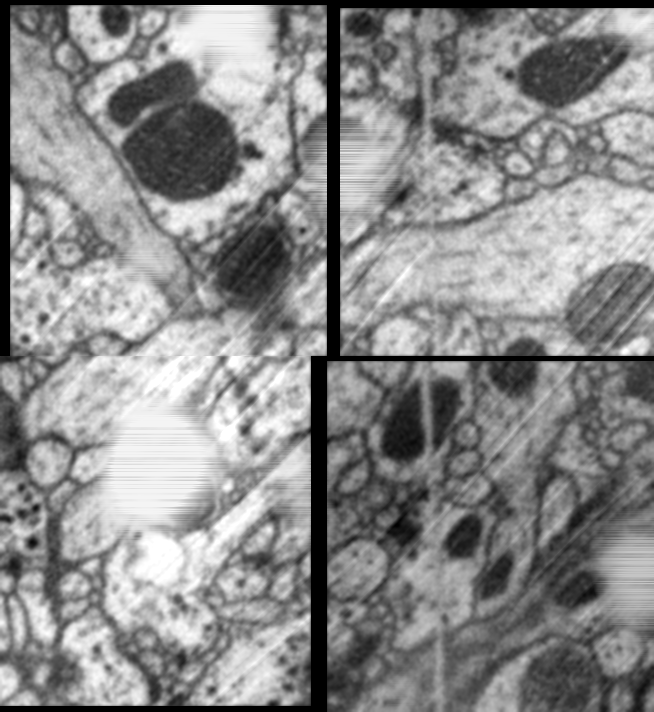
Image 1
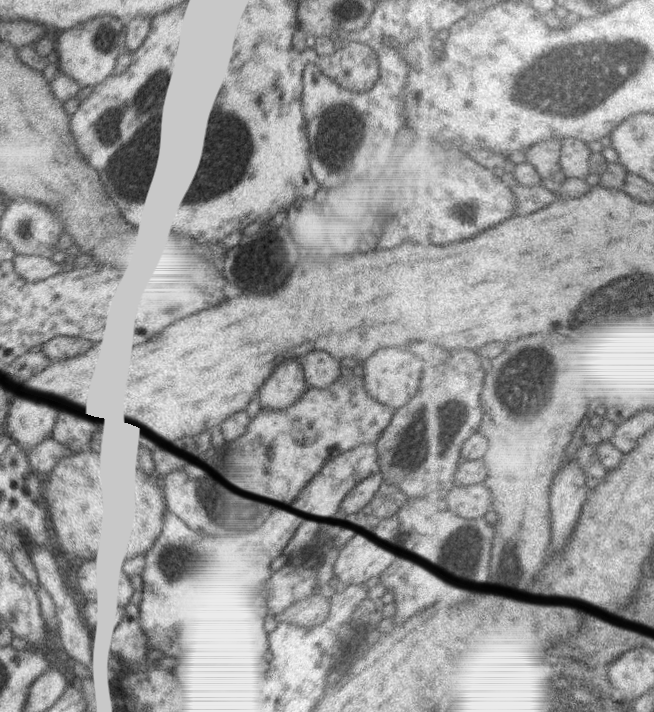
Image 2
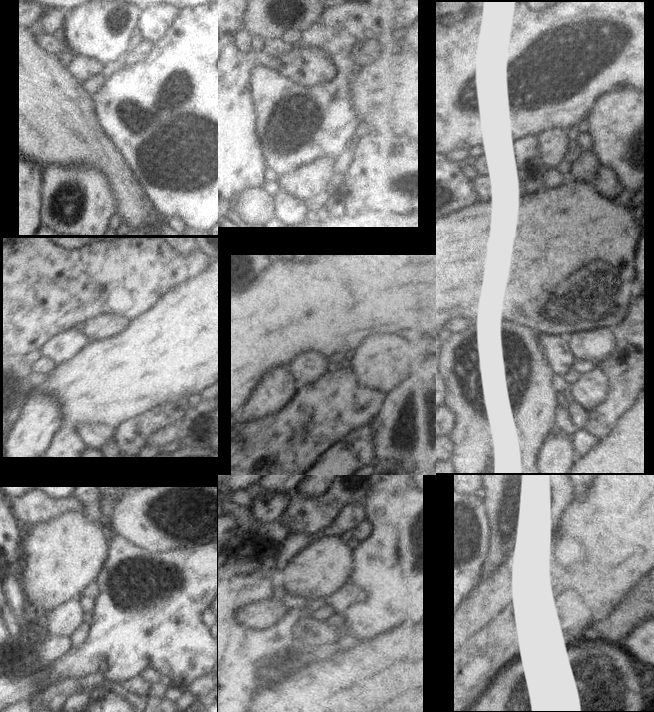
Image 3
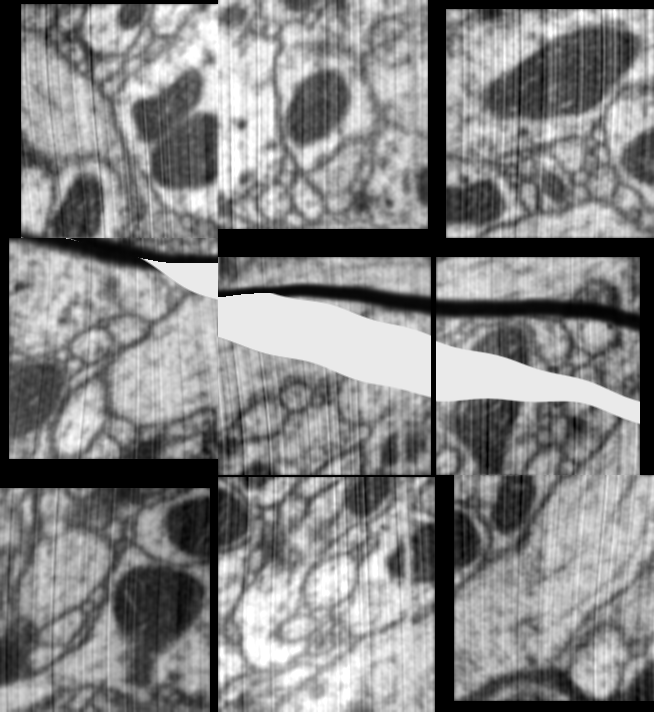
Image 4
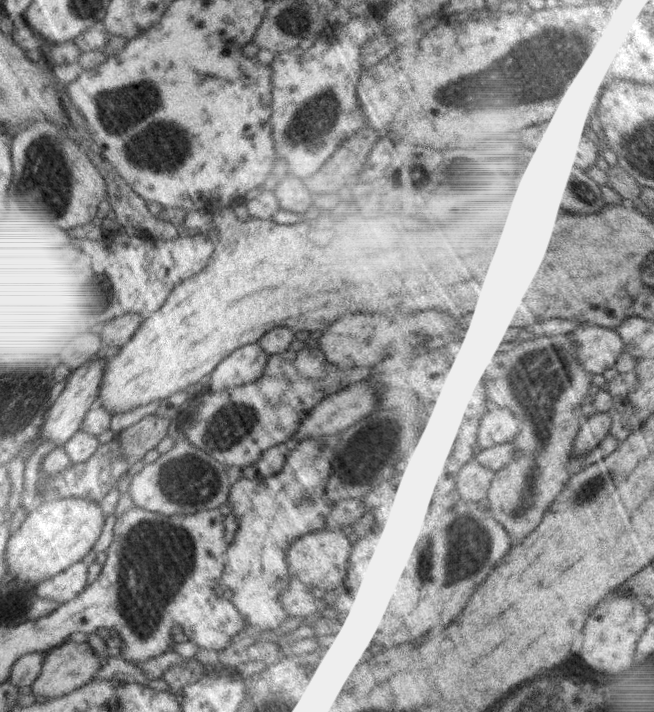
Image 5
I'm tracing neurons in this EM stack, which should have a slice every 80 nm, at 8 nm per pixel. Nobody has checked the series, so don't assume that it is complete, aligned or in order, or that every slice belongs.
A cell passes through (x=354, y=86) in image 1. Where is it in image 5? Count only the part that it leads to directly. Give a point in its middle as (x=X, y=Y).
(x=181, y=122)

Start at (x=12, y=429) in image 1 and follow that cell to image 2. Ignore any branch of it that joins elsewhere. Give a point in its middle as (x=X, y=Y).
(x=598, y=270)

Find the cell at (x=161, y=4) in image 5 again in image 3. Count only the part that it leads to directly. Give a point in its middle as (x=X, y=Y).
(x=154, y=21)

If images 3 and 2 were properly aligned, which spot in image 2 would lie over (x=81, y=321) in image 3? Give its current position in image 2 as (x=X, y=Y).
(x=45, y=343)

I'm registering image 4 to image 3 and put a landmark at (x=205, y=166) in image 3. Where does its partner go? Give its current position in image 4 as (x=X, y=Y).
(x=214, y=163)

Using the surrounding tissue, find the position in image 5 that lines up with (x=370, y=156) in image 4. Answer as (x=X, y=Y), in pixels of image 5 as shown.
(x=363, y=161)

